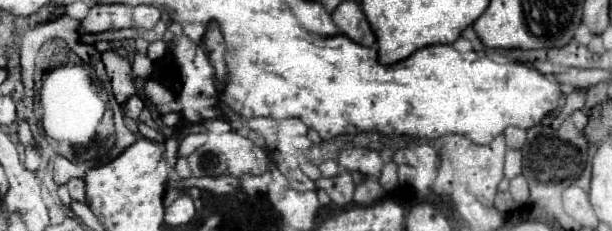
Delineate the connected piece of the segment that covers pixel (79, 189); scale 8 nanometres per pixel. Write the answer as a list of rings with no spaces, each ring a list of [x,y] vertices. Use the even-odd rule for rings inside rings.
[[[73,178],[73,180],[67,184],[67,188],[69,188],[69,194],[71,194],[71,198],[73,198],[75,202],[87,204],[87,198],[85,198],[85,180],[83,180],[83,178]]]

